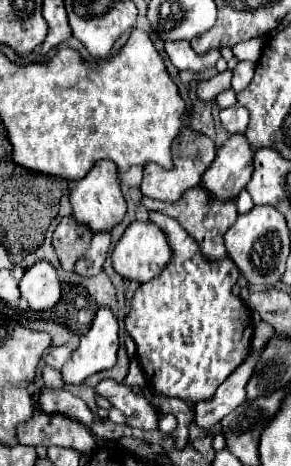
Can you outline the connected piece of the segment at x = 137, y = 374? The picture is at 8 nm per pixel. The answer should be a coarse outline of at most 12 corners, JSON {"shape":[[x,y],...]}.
{"shape":[[131,359],[124,381],[129,386],[144,386],[147,377],[137,359]]}

